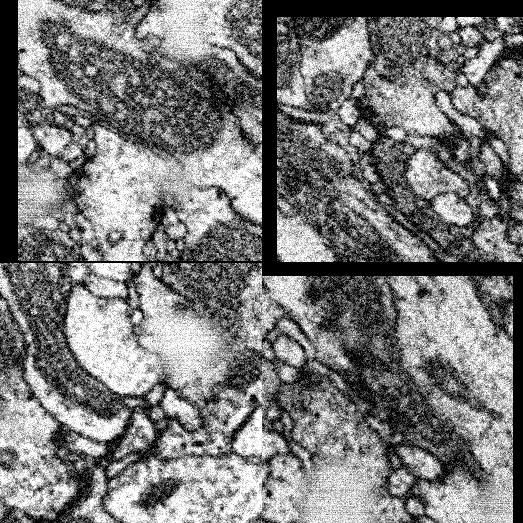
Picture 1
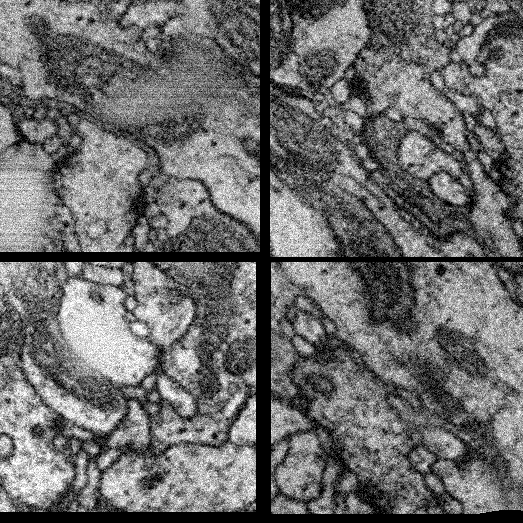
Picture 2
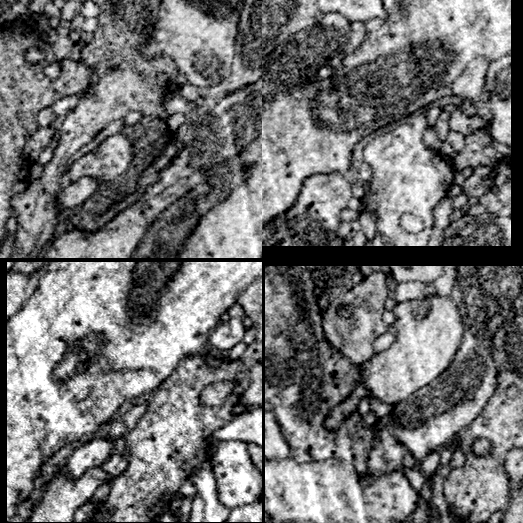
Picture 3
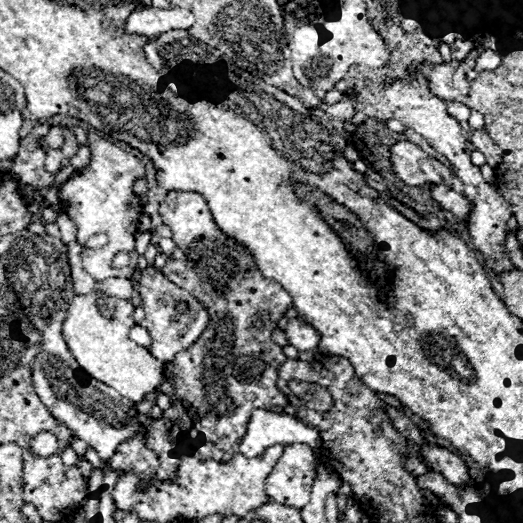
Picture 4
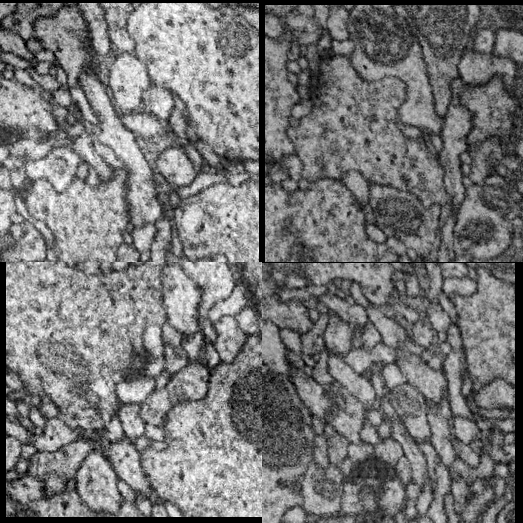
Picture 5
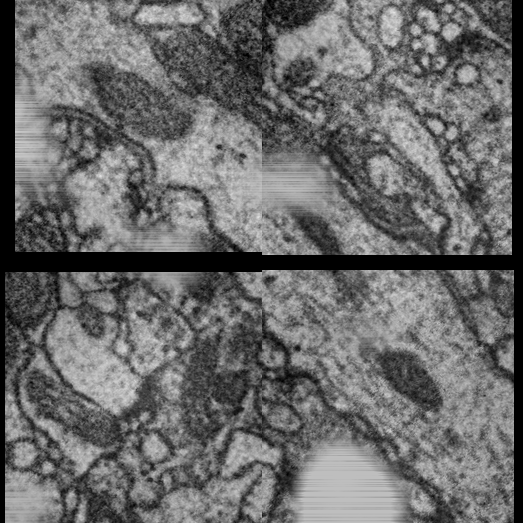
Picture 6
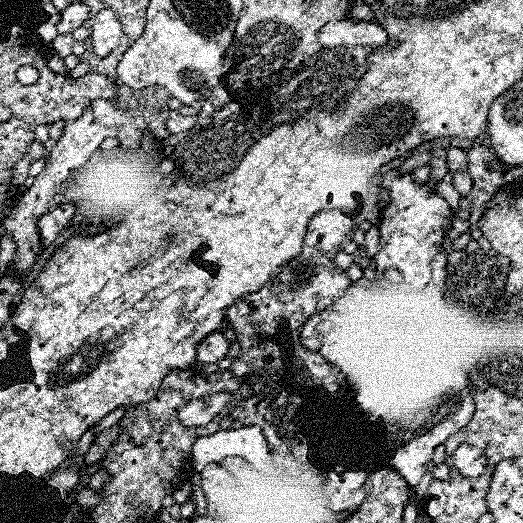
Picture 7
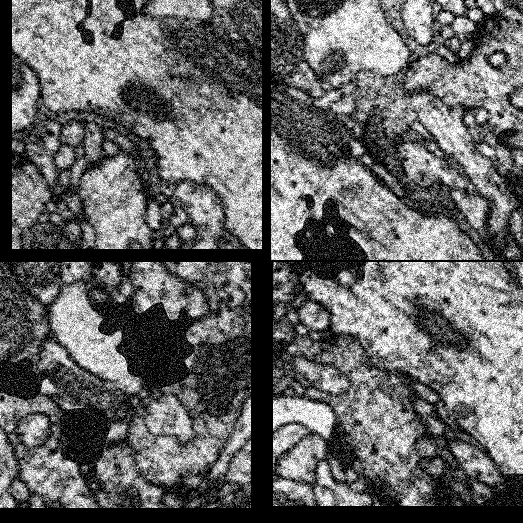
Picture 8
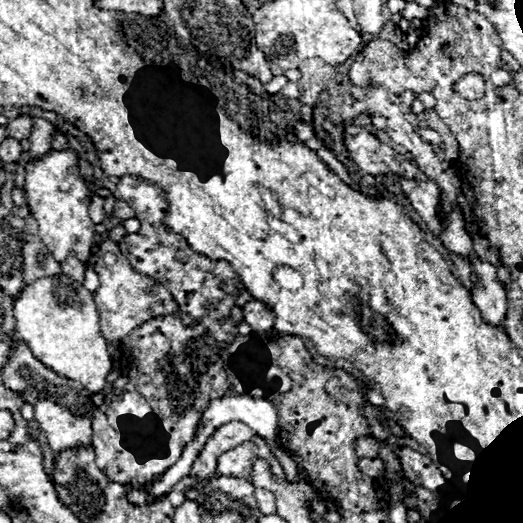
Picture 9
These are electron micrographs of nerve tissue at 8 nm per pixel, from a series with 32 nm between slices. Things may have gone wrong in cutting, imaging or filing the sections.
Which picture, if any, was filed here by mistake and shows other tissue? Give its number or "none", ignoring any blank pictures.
5

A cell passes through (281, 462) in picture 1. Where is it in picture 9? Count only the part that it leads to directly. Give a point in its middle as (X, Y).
(238, 462)

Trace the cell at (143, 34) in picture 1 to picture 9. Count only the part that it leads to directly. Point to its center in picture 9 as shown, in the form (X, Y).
(131, 0)

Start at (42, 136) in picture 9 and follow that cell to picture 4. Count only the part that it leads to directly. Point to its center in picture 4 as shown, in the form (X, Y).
(70, 147)

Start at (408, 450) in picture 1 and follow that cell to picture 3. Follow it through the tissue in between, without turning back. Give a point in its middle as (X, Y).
(92, 455)

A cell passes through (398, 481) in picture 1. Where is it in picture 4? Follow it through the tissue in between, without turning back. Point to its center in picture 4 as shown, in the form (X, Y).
(413, 466)

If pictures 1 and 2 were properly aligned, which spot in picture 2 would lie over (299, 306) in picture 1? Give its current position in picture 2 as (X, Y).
(318, 283)

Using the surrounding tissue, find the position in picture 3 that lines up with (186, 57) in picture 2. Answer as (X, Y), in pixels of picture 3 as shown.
(321, 51)

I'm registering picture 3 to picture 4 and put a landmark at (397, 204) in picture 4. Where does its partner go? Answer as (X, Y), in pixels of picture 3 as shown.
(125, 200)

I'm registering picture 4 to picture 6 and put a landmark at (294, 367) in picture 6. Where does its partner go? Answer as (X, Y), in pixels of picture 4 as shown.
(326, 346)

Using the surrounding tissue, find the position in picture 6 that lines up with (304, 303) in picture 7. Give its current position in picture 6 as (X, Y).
(196, 306)

